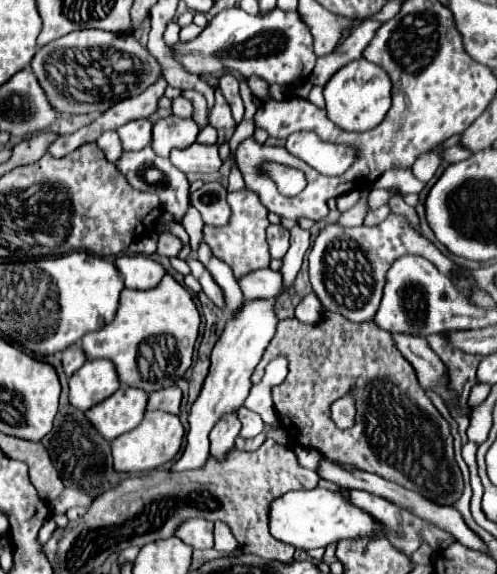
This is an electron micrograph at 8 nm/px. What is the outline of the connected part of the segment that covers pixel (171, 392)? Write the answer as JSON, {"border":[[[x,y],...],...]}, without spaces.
{"border":[[[172,385],[172,387],[166,387],[162,391],[150,393],[150,397],[148,397],[148,409],[150,411],[162,409],[162,411],[178,415],[178,411],[180,411],[180,399],[182,399],[182,391],[176,385]]]}

